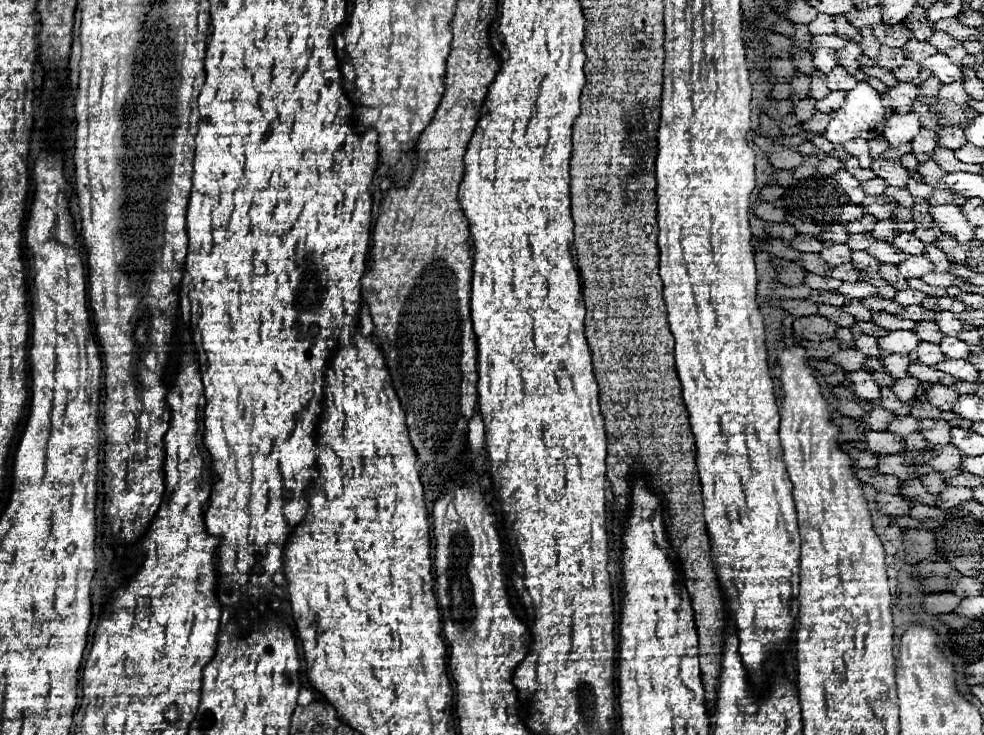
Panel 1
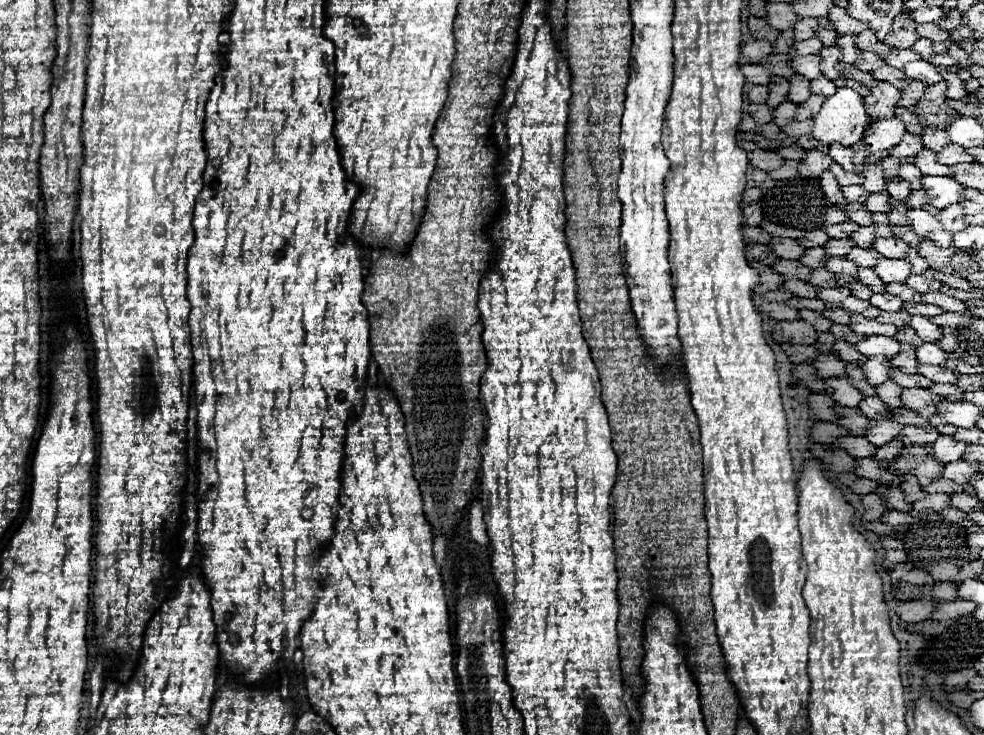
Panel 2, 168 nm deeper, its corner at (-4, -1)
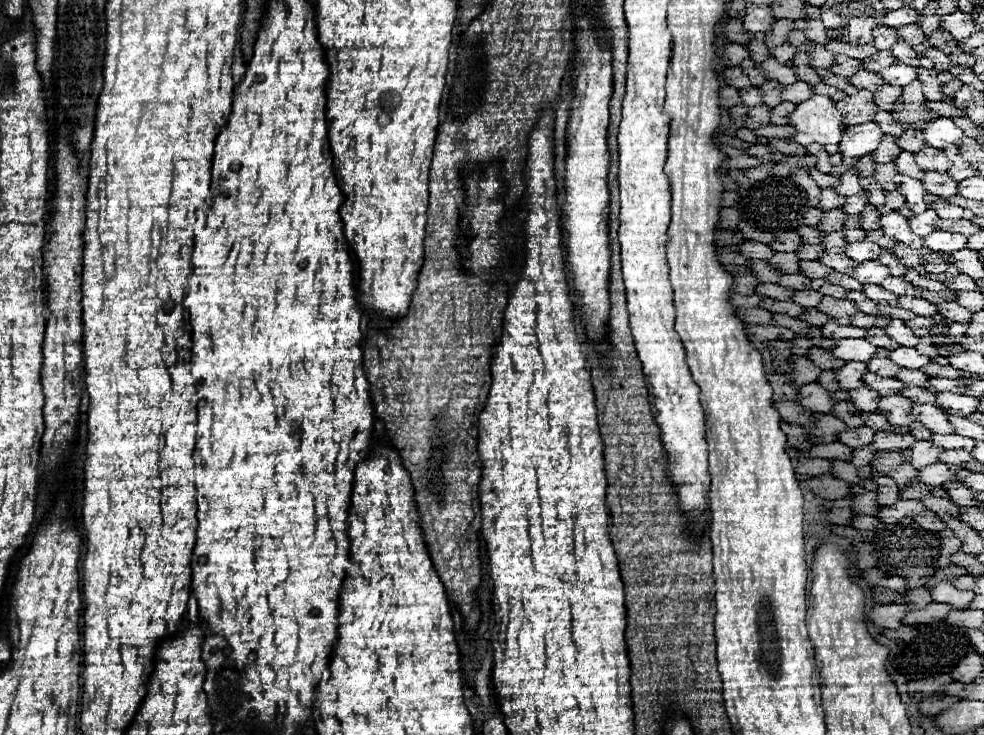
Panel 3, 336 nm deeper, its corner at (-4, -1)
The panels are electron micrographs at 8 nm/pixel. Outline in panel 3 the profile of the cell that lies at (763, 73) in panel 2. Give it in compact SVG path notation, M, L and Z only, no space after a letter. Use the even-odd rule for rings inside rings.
M726 68L726 70L722 72L722 80L724 80L724 84L728 84L728 86L732 86L732 88L738 88L738 90L750 86L748 76L744 76L744 72L742 72L740 68Z

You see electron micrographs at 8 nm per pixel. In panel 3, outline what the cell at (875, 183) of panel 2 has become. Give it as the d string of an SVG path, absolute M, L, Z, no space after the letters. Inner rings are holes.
M846 170L842 176L840 176L840 184L834 188L836 194L840 196L852 196L852 194L862 194L862 186L858 182L858 174L854 170Z

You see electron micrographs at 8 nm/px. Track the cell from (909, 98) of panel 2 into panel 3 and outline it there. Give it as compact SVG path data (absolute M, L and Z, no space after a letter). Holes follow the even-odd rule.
M884 84L882 88L878 88L878 90L874 92L874 100L876 100L876 104L878 104L880 110L888 110L888 112L892 112L892 110L896 108L896 100L898 100L900 92L902 92L900 86Z

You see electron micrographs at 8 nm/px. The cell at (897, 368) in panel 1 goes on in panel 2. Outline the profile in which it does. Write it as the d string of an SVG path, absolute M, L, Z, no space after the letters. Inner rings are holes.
M878 356L878 358L870 358L868 362L862 364L862 370L868 378L870 384L884 384L886 380L890 380L890 358L884 358L884 356Z

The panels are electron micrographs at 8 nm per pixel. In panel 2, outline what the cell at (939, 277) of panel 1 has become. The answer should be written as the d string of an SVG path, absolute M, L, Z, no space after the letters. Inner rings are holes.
M910 276L910 278L906 280L906 284L908 284L910 288L914 288L916 292L922 292L922 294L934 292L934 290L940 290L942 286L946 286L946 284L940 282L940 280L928 280L928 278L924 278L924 276Z

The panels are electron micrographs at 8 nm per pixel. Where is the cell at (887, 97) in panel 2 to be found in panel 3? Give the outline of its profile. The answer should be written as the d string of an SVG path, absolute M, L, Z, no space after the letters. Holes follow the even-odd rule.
M858 90L856 94L836 102L836 108L840 108L840 112L844 116L844 124L848 124L848 126L870 122L876 114L876 104L872 102L870 90Z

